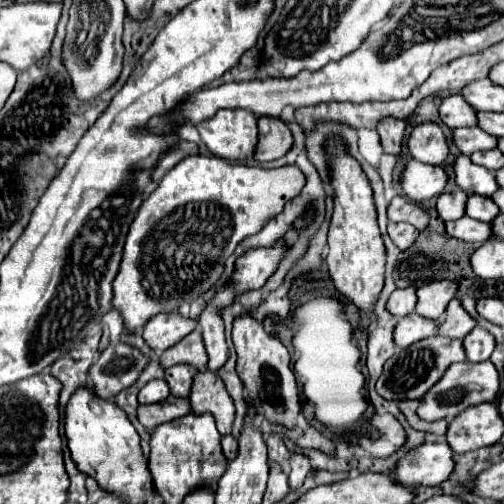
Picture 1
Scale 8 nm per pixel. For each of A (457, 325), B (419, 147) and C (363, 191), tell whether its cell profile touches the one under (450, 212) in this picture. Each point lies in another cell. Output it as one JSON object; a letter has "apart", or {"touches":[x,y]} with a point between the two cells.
{"A":"apart","B":"apart","C":"apart"}

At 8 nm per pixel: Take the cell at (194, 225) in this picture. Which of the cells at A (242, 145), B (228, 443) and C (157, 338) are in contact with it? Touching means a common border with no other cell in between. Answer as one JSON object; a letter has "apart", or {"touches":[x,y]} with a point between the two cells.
{"A":{"touches":[224,158]},"B":"apart","C":{"touches":[157,314]}}

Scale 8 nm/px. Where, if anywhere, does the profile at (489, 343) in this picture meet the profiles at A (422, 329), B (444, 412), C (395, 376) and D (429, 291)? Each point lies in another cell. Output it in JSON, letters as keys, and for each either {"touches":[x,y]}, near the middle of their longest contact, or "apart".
{"A":"apart","B":{"touches":[477,361]},"C":{"touches":[464,349]},"D":"apart"}

